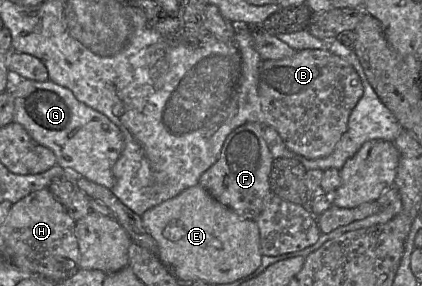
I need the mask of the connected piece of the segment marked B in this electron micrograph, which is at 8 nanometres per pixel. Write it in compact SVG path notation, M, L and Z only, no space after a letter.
M300 50L283 59L262 60L259 66L263 126L273 127L289 150L307 159L324 158L333 152L363 93L354 67L329 50Z

